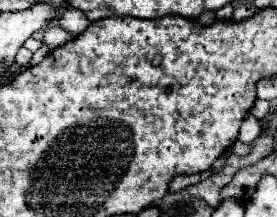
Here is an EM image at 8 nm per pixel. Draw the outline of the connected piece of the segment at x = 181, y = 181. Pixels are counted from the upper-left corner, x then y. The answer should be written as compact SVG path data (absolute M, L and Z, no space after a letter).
M197 174L197 176L177 176L177 178L171 182L169 188L171 188L171 192L175 192L175 188L181 190L181 188L185 188L187 184L195 184L195 182L199 182L199 180L203 180L203 174L201 174L201 176L199 176L199 174Z

